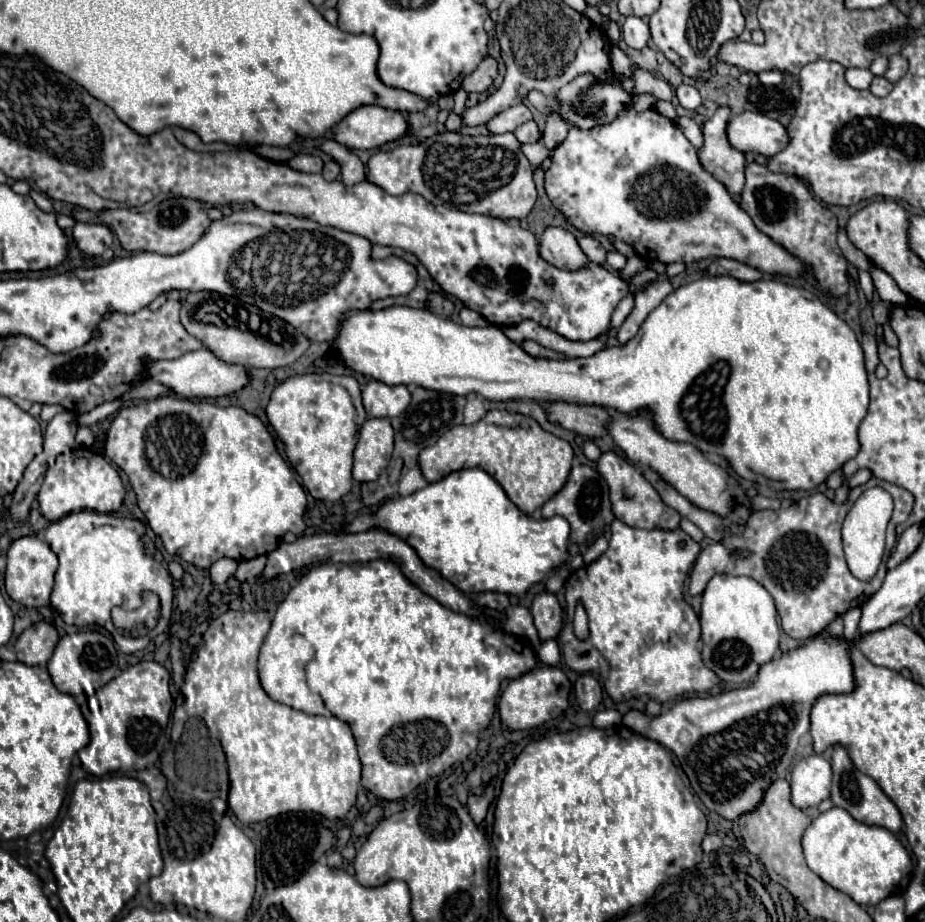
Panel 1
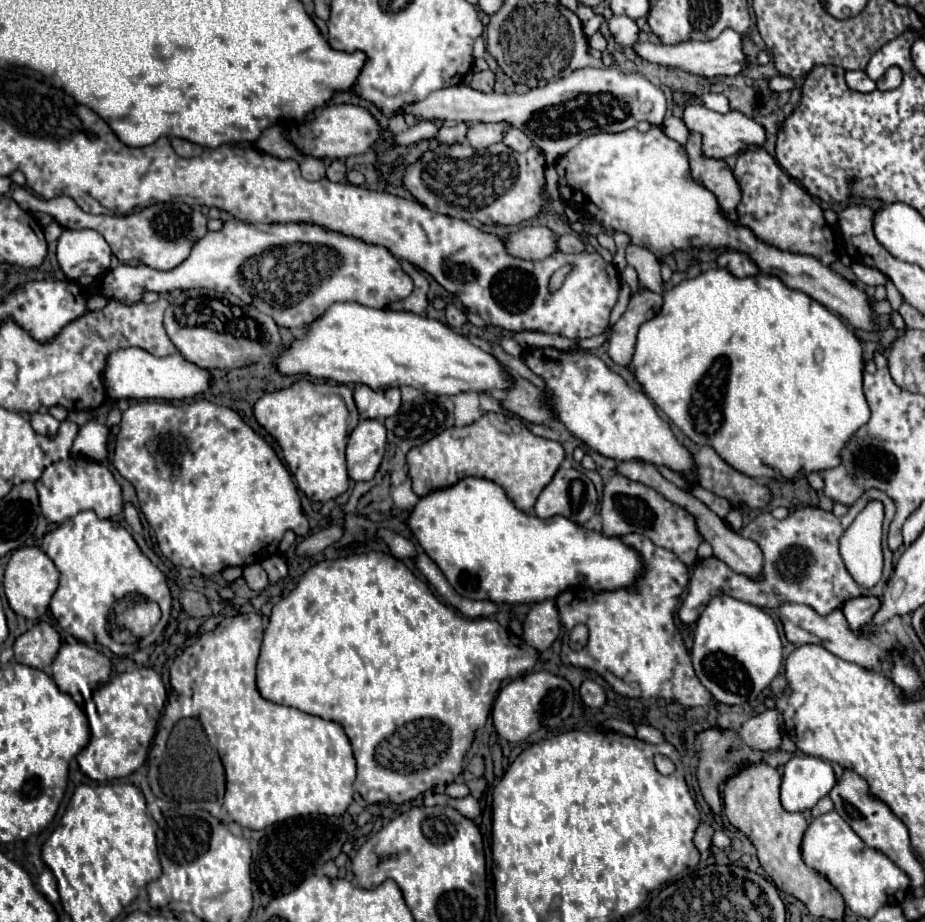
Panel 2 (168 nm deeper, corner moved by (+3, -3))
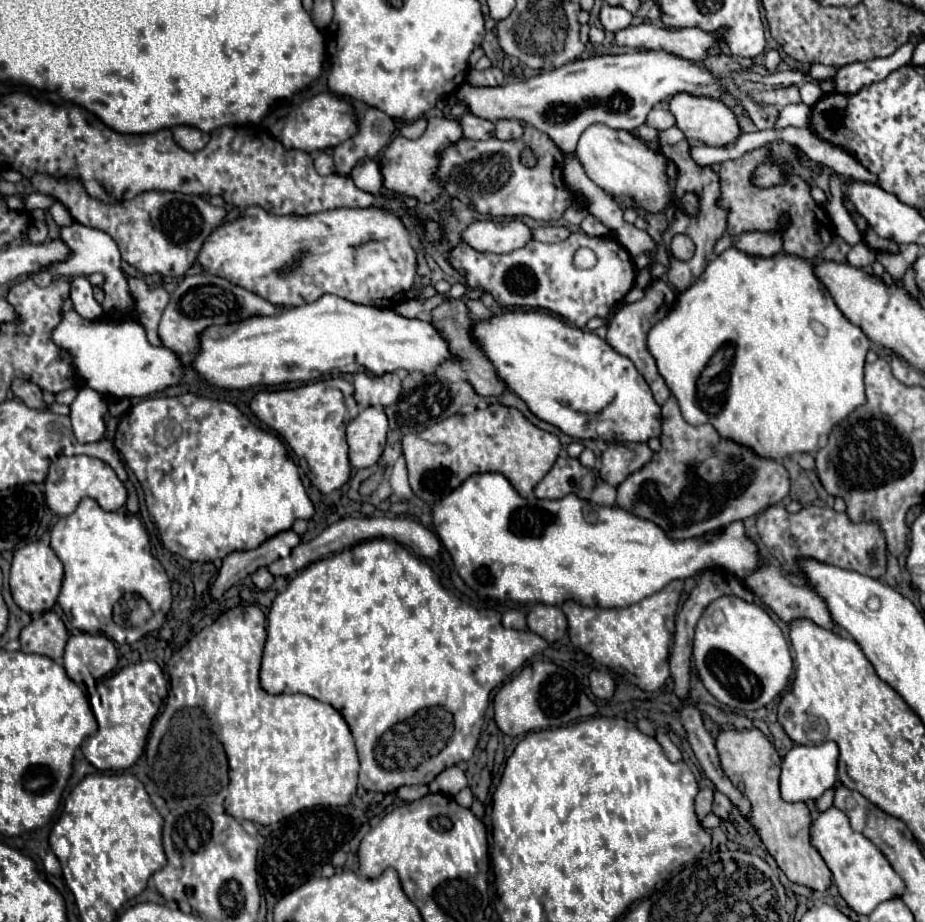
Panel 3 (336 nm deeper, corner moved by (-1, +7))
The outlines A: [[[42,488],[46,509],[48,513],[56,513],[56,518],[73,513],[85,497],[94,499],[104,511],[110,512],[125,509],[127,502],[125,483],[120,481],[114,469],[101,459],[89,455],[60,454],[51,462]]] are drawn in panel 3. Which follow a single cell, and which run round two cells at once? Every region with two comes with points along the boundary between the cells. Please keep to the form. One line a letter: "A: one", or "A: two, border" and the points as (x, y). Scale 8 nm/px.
A: one

